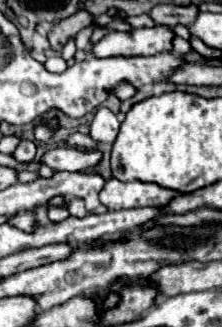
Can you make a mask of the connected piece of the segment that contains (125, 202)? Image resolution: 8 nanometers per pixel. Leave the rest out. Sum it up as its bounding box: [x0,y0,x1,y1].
[99,178,177,210]

